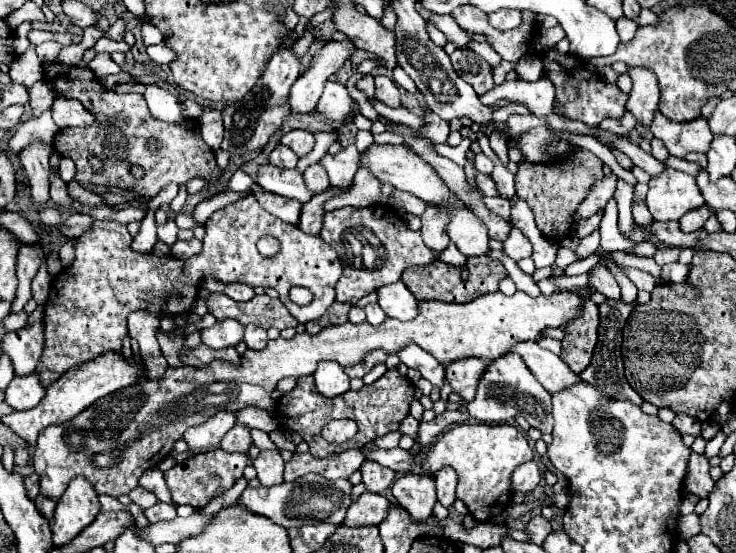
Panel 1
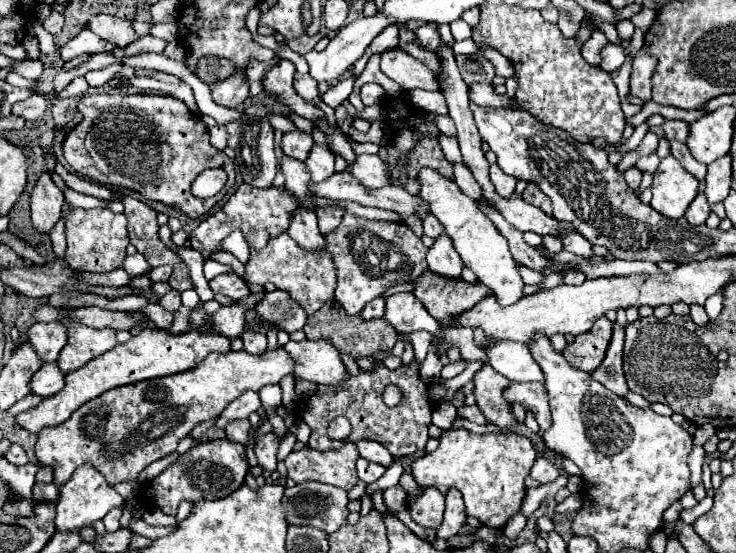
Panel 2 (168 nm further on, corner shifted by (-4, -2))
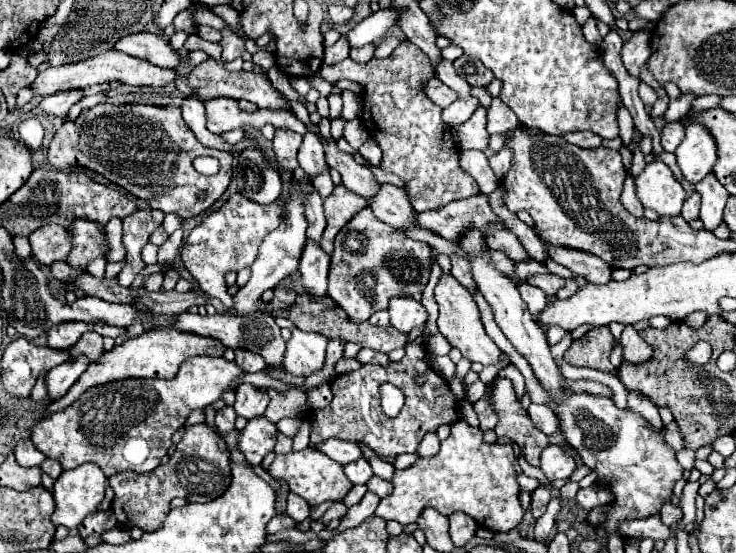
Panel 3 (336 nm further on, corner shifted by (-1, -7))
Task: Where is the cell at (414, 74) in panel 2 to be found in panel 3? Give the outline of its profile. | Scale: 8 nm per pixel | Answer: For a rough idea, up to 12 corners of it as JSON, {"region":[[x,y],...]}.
{"region":[[436,77],[424,83],[424,93],[442,109],[458,97]]}

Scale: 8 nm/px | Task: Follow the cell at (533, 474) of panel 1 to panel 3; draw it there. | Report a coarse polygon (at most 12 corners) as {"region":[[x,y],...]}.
{"region":[[560,445],[542,451],[540,469],[552,481],[566,479],[576,459]]}

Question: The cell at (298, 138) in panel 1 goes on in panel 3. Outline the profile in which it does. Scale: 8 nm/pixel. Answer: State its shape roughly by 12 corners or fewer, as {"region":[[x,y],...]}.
{"region":[[276,129],[272,149],[280,171],[298,167],[302,135]]}

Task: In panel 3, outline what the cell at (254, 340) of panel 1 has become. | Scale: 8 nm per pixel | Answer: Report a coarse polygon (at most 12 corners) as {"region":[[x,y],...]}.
{"region":[[236,349],[234,363],[244,373],[264,371],[266,363],[248,349]]}

